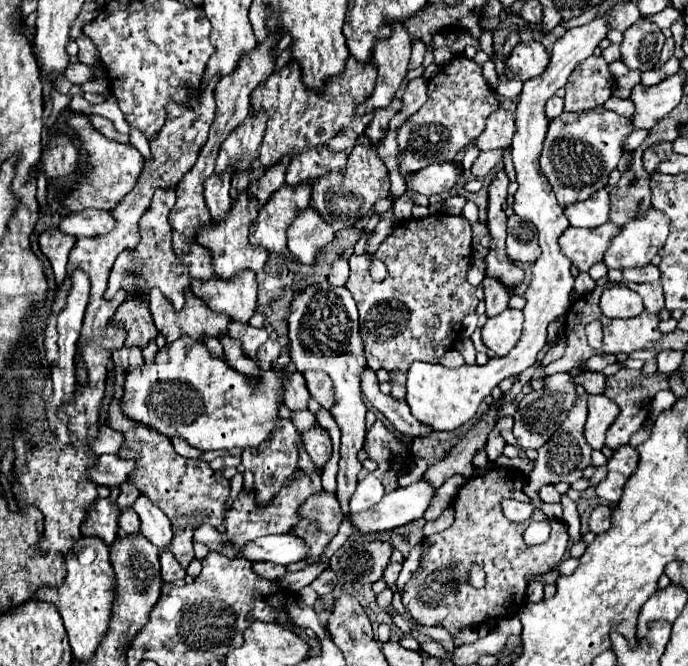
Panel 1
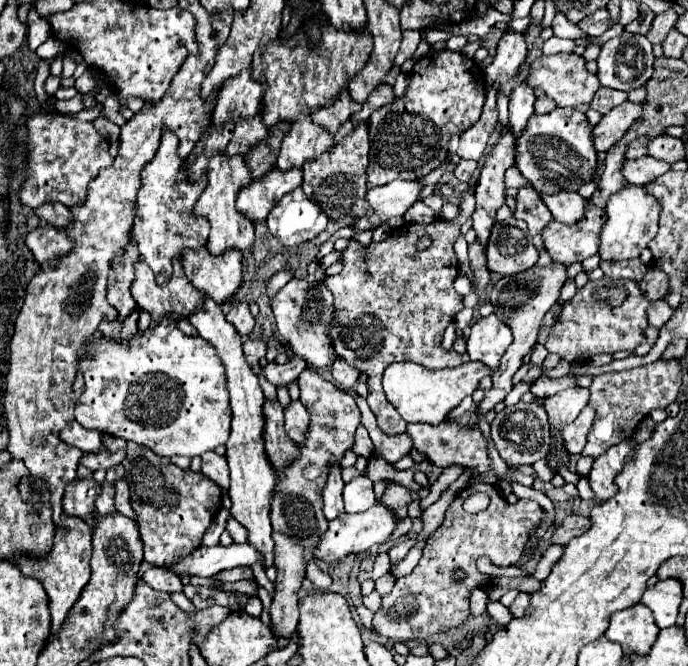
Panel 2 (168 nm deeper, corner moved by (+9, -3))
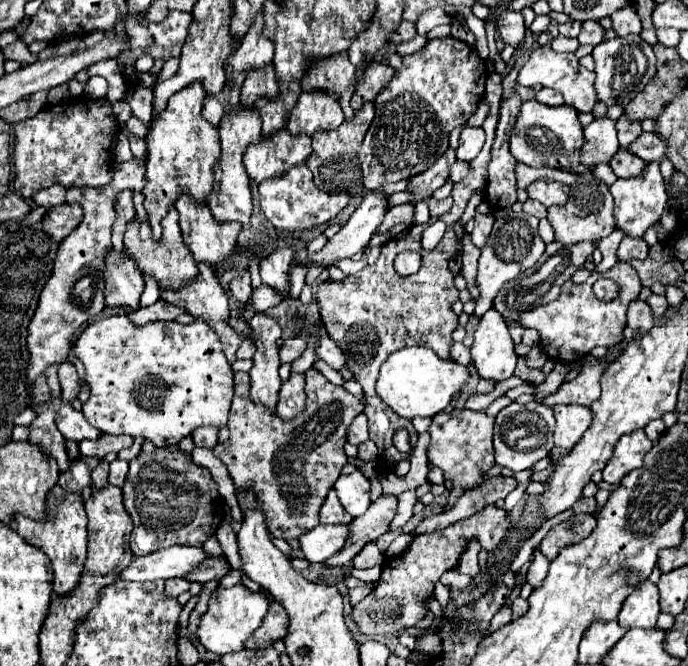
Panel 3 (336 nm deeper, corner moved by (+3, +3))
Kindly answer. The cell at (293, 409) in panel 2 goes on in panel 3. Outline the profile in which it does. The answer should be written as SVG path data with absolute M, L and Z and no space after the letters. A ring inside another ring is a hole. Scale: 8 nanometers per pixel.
M290 374L288 382L280 388L280 400L278 400L278 414L280 418L296 418L296 414L304 412L306 406L306 394L304 394L304 376L302 374Z

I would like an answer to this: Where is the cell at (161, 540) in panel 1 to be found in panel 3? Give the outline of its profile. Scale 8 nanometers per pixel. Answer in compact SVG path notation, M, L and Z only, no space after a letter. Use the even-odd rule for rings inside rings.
M114 460L110 464L110 484L122 488L126 482L126 474L128 474L128 462L124 460Z

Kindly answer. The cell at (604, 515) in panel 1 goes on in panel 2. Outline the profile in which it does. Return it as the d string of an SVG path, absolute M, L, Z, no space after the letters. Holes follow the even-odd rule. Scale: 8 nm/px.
M576 514L566 516L566 518L558 524L558 528L552 532L552 536L550 536L548 542L550 542L550 544L560 544L560 546L564 546L564 544L570 542L572 538L580 536L582 532L586 532L586 528L590 528L590 520L588 520L588 518L576 516Z

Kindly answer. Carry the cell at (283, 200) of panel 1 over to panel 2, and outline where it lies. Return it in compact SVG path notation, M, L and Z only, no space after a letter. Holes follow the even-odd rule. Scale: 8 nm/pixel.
M274 166L266 176L242 186L236 198L236 208L250 220L264 222L270 208L274 208L274 204L286 192L298 188L300 184L302 184L302 168L282 172Z

